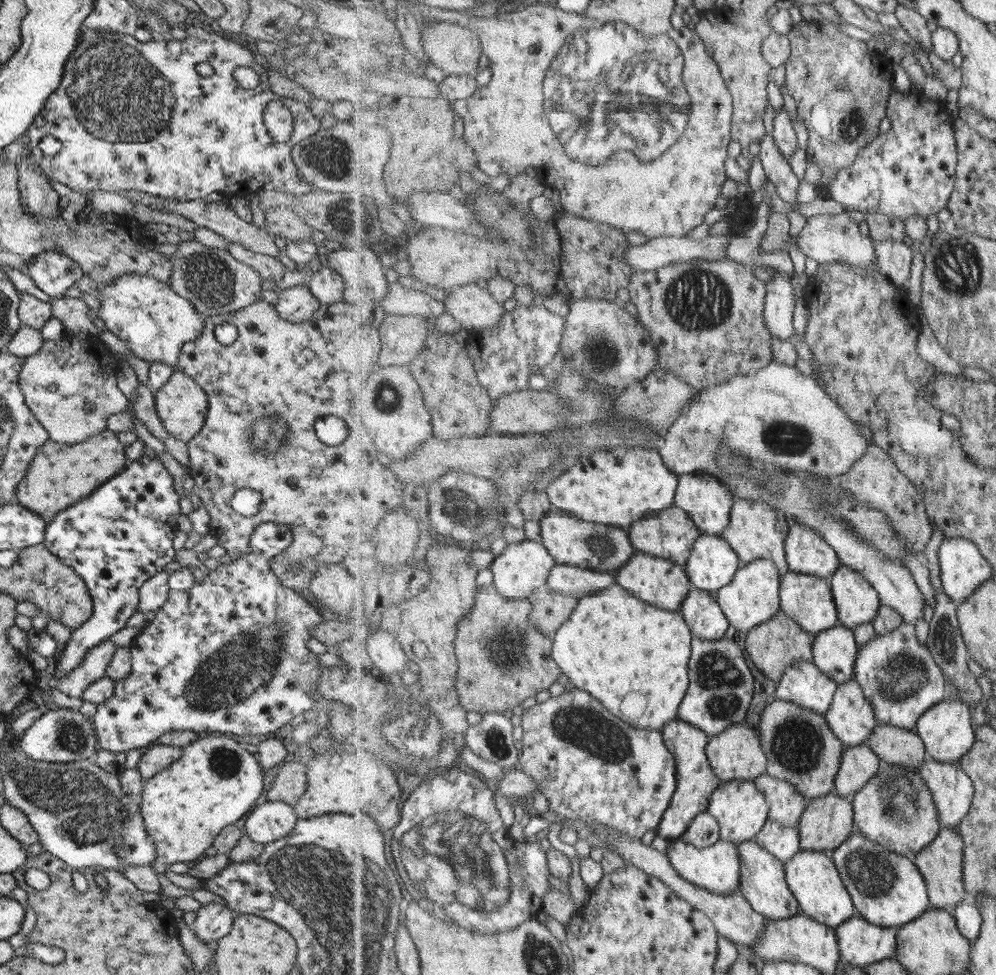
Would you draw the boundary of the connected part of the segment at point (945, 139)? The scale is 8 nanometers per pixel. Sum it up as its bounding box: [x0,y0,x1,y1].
[829,91,959,221]

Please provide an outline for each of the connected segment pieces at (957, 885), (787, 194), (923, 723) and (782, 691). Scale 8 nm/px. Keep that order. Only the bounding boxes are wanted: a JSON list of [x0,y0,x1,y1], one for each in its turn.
[[914,826,969,914],[757,134,800,203],[915,699,976,763],[776,662,839,715]]

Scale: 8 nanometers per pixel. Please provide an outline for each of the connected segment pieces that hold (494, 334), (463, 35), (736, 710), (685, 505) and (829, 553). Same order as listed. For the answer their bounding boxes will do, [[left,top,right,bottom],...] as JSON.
[[465,304,566,400],[421,22,484,75],[679,637,755,738],[676,473,735,535],[786,521,843,580]]

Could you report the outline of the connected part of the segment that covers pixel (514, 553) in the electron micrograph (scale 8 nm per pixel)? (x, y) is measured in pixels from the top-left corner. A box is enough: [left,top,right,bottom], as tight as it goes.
[491,539,557,599]

